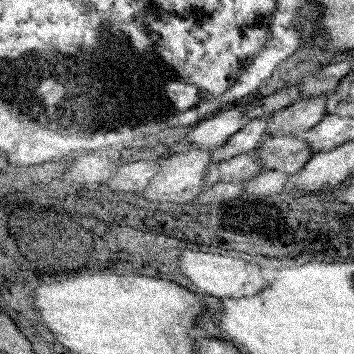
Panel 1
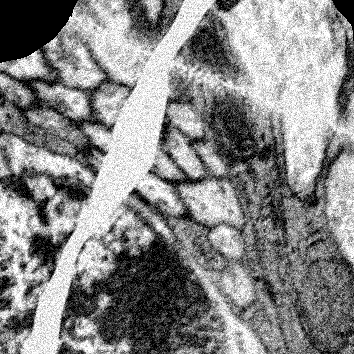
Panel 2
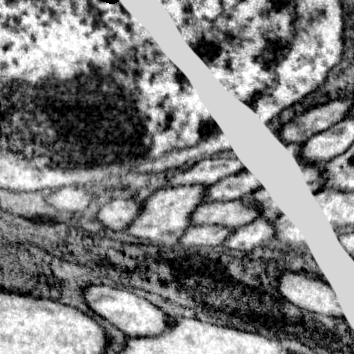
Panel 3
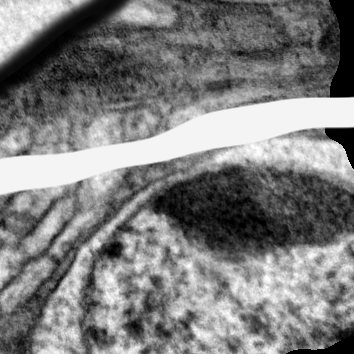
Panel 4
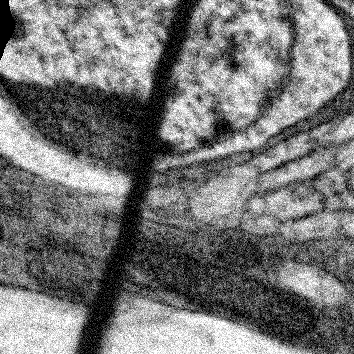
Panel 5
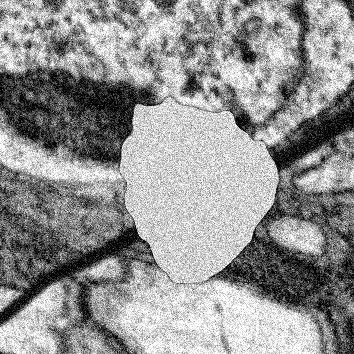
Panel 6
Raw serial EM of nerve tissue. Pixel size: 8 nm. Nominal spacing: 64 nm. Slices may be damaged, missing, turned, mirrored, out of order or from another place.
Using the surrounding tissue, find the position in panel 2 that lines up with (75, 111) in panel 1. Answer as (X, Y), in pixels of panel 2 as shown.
(195, 328)

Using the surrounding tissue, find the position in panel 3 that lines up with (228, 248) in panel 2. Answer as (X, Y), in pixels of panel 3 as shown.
(96, 211)

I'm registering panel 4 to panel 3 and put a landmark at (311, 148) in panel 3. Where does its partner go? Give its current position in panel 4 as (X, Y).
(30, 243)

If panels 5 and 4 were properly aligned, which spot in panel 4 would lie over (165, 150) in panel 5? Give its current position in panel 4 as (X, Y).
(155, 204)

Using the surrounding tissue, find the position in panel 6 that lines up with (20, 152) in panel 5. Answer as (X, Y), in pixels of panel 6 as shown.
(0, 151)

